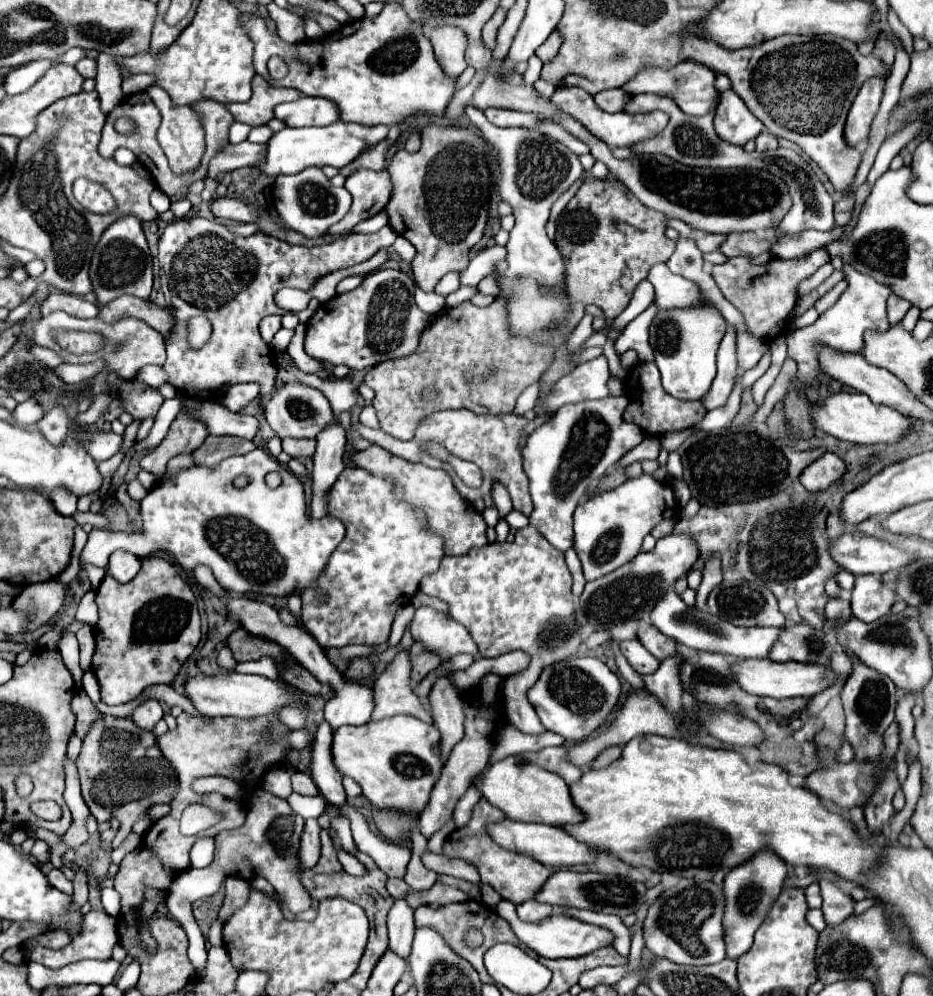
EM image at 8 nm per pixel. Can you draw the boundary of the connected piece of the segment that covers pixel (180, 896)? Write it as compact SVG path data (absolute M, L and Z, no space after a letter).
M264 789L254 791L246 807L248 807L246 823L236 831L222 831L216 837L216 853L214 853L212 865L204 869L188 869L178 873L172 881L170 895L166 899L170 915L184 927L190 939L188 957L192 965L196 967L198 977L202 977L206 971L206 947L204 947L204 935L200 927L194 923L194 919L188 919L188 903L214 895L226 877L240 877L246 881L252 881L254 877L264 877L272 883L272 887L276 889L276 895L284 897L292 913L298 913L310 907L310 895L308 891L304 891L296 871L298 845L300 845L300 835L304 829L304 819L296 815L292 807L288 807L286 799L280 799Z

